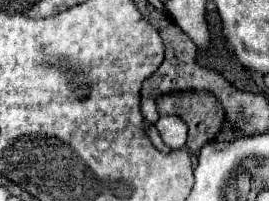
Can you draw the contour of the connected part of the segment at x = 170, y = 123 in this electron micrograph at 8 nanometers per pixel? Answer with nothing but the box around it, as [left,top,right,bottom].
[156,115,188,149]

